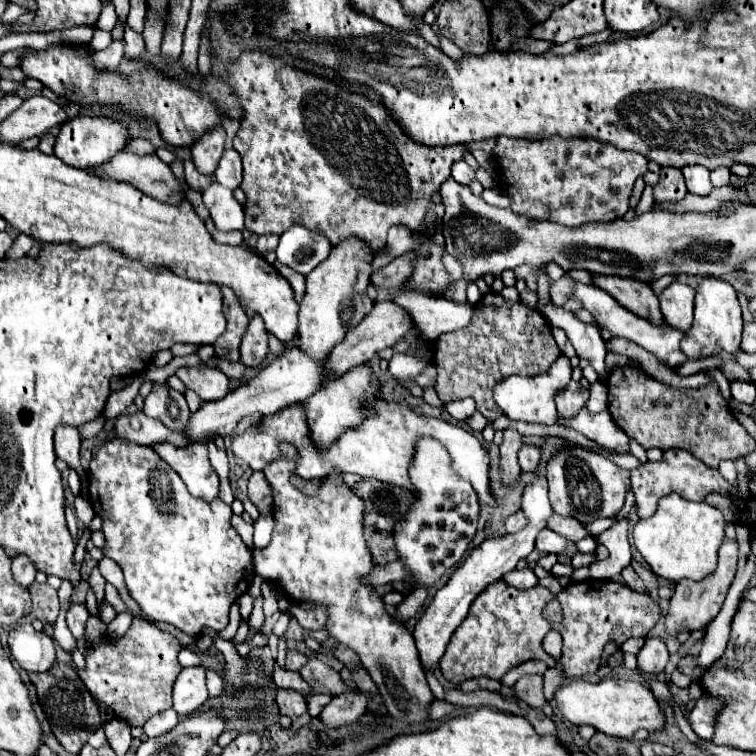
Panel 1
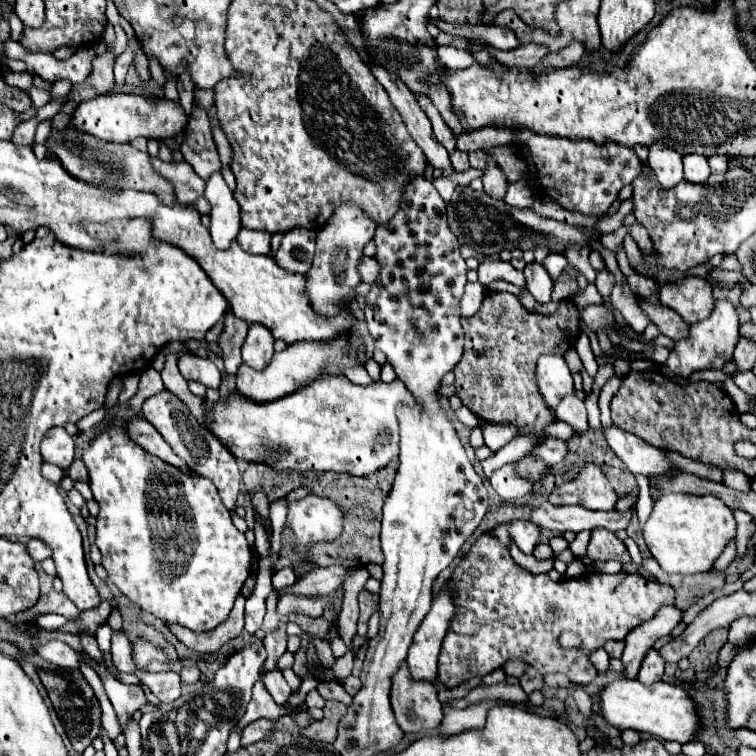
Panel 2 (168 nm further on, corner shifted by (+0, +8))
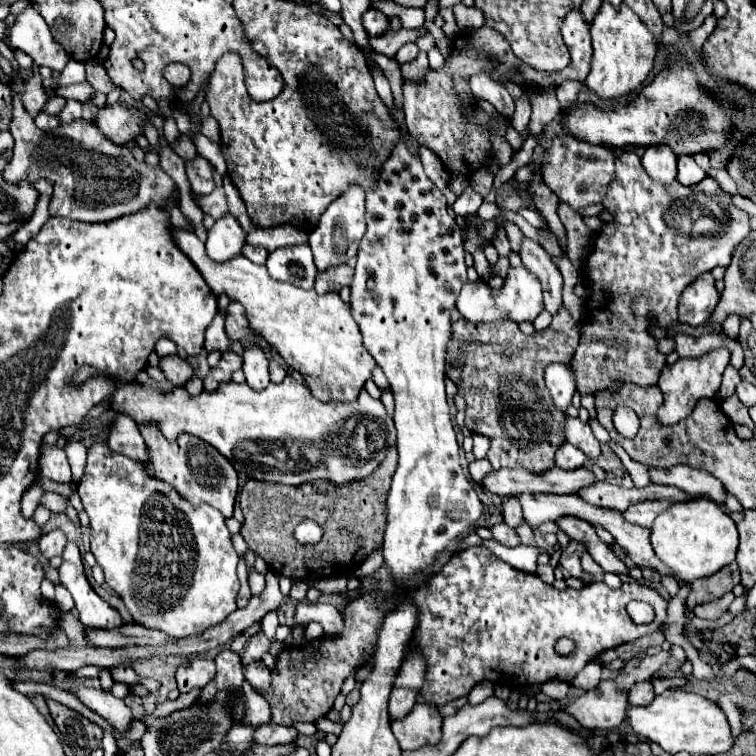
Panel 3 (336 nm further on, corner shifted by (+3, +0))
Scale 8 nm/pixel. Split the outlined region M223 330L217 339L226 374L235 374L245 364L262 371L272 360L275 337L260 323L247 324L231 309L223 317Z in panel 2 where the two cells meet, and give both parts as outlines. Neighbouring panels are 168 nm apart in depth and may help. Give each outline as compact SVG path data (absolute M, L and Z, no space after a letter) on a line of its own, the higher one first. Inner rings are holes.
M231 309L223 317L223 330L217 339L226 374L235 374L243 365L241 347L246 340L249 324L236 317Z
M260 323L249 324L246 340L241 347L243 364L255 371L262 371L272 360L275 337Z

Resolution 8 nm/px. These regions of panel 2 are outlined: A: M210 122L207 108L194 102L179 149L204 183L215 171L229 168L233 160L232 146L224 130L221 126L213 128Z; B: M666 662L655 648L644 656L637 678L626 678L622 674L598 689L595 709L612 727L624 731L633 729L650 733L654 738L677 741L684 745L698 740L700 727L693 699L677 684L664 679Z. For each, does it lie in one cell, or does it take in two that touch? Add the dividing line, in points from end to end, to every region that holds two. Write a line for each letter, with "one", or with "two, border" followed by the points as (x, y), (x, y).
A: two, border (213, 128), (212, 138), (221, 167)
B: two, border (637, 677), (642, 683), (651, 683), (663, 679)

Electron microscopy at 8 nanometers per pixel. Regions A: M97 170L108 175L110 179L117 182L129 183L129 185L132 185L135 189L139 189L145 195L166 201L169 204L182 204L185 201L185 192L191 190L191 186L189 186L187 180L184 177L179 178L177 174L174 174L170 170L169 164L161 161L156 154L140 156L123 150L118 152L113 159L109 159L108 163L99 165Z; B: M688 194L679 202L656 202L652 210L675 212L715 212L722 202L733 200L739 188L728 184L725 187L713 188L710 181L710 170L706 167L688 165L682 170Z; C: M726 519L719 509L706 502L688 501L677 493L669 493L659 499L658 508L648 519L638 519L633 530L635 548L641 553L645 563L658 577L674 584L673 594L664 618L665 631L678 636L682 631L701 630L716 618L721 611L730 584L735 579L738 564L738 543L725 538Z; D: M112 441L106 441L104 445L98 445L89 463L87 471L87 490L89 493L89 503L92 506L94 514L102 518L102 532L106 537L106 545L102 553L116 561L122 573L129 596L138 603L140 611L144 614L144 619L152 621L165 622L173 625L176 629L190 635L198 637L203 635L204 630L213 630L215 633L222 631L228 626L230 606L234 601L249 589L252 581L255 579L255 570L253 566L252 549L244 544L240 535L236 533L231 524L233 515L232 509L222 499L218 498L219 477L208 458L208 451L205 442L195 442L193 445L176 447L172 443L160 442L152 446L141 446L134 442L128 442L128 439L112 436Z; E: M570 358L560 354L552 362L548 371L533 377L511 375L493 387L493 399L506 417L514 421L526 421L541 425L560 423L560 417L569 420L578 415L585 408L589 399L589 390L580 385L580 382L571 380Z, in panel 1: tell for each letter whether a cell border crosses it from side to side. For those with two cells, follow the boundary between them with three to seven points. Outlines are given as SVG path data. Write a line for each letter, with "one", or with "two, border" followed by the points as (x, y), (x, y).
A: one
B: two, border (713, 188), (705, 196), (688, 194)
C: two, border (725, 538), (718, 549), (715, 569), (708, 576), (696, 580), (684, 578), (673, 583)
D: two, border (152, 446), (151, 448), (159, 458), (179, 476), (194, 496), (208, 501), (217, 498)
E: two, border (570, 379), (567, 385), (554, 398), (556, 411), (560, 416)

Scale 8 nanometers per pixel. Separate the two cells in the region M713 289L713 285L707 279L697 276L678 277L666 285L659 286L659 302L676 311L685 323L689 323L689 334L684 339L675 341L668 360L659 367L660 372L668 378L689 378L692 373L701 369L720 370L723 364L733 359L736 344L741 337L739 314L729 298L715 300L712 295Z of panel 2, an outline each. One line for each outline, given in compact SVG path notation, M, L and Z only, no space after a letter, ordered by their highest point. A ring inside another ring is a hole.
M686 277L672 280L659 286L659 302L676 311L685 323L697 323L706 319L713 311L715 299L713 285L701 277Z
M729 298L715 300L713 311L706 319L689 324L689 334L684 339L675 341L674 349L670 352L660 372L668 378L689 378L695 371L706 369L721 369L729 359L733 359L736 344L740 340L740 321L735 304Z

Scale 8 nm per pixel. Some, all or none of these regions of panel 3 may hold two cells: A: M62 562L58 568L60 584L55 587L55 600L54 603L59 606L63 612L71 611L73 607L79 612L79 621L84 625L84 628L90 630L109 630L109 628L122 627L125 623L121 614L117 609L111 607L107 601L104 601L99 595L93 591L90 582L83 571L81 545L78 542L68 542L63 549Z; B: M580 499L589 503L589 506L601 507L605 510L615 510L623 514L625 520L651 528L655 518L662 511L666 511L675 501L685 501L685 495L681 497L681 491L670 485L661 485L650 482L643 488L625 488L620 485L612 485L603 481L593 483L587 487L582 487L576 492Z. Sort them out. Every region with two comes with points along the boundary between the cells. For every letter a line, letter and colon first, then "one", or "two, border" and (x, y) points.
A: two, border (59, 584), (70, 593), (74, 606)
B: two, border (672, 502), (667, 498), (644, 500), (633, 503), (621, 513)

